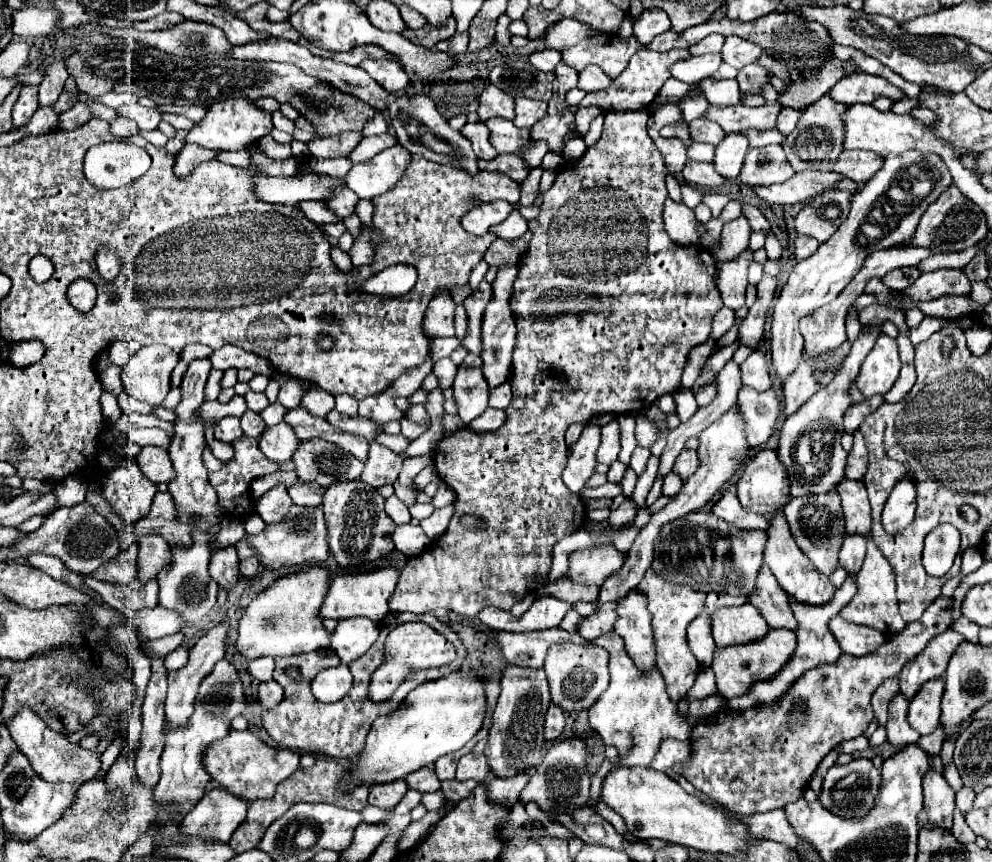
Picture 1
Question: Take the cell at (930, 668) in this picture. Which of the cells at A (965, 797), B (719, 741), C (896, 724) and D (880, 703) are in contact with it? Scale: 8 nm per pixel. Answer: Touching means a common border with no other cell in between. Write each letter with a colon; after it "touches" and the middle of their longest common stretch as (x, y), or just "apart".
A: apart
B: touches (923, 649)
C: touches (905, 696)
D: touches (899, 683)

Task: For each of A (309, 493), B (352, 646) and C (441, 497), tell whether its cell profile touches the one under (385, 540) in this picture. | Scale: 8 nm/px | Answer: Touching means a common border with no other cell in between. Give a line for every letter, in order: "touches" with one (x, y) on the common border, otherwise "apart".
A: touches (321, 497)
B: apart
C: apart

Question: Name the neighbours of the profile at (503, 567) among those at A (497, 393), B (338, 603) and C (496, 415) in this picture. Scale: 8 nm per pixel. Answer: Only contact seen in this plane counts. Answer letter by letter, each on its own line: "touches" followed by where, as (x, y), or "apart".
A: touches (511, 393)
B: touches (392, 594)
C: touches (490, 431)

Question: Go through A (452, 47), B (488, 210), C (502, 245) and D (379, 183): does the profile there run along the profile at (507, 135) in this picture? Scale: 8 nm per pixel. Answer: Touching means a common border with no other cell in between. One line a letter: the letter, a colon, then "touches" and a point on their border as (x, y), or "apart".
A: apart
B: apart
C: apart
D: apart

